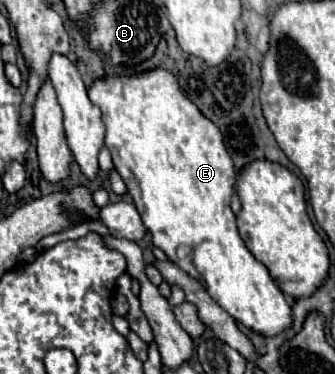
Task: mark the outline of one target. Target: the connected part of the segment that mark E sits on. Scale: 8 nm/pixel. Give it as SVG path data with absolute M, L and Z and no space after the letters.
M155 69L155 71L149 71L149 73L141 73L141 75L135 75L135 77L111 77L111 79L103 79L103 81L95 81L93 87L89 87L89 99L93 105L97 105L101 109L101 119L107 127L107 135L105 135L105 145L107 149L111 151L111 157L113 157L113 163L115 163L115 169L117 173L123 177L127 189L129 189L129 195L143 219L143 225L147 227L147 231L151 233L153 237L153 245L159 247L173 263L177 263L187 275L191 277L197 277L199 281L203 281L203 285L207 285L207 293L241 325L245 325L247 329L263 335L263 337L275 337L283 331L287 331L291 327L291 307L285 299L285 295L281 293L281 289L277 287L277 283L269 277L269 271L265 269L263 263L259 263L251 251L245 247L239 231L237 231L237 221L235 221L235 213L231 211L231 195L235 191L235 167L233 167L233 161L223 145L223 137L219 133L219 129L215 127L215 123L211 123L185 95L183 91L179 91L179 85L177 85L177 79L173 73L169 71L163 71L163 69Z

